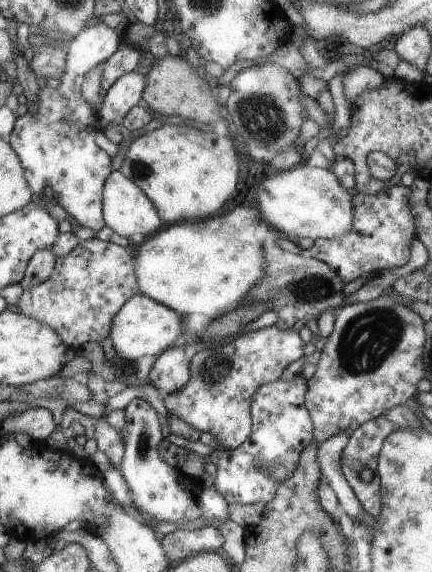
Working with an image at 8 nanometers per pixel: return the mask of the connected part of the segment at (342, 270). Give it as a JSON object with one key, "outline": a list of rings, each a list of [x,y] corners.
{"outline":[[[399,183],[377,196],[363,192],[354,194],[354,223],[351,226],[351,231],[340,238],[314,240],[313,246],[306,249],[303,256],[327,263],[346,283],[365,275],[365,273],[371,273],[372,277],[375,277],[383,269],[404,266],[410,258],[411,242],[416,238],[416,217],[410,210],[410,193],[411,188]]]}

